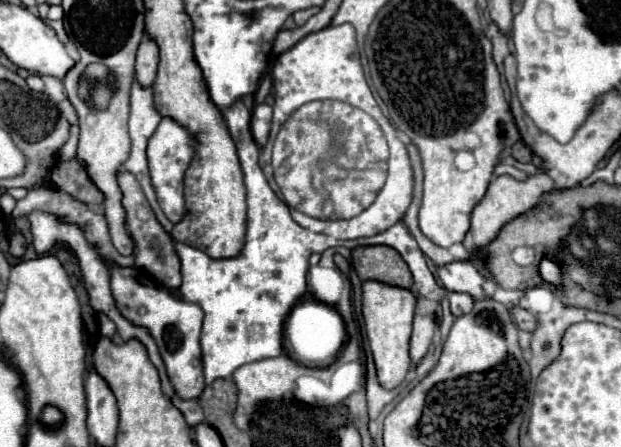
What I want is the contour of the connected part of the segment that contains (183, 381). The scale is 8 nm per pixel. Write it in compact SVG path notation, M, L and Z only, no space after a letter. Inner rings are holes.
M109 264L109 272L111 272L111 292L117 310L131 324L147 328L147 332L155 338L167 368L167 376L177 396L181 396L183 400L199 398L205 388L203 368L201 368L201 348L199 348L199 334L203 322L201 308L197 308L197 304L189 304L173 296L169 290L157 286L149 276L141 274L137 268L121 268L117 264ZM167 346L177 346L177 348L175 352L169 352Z

